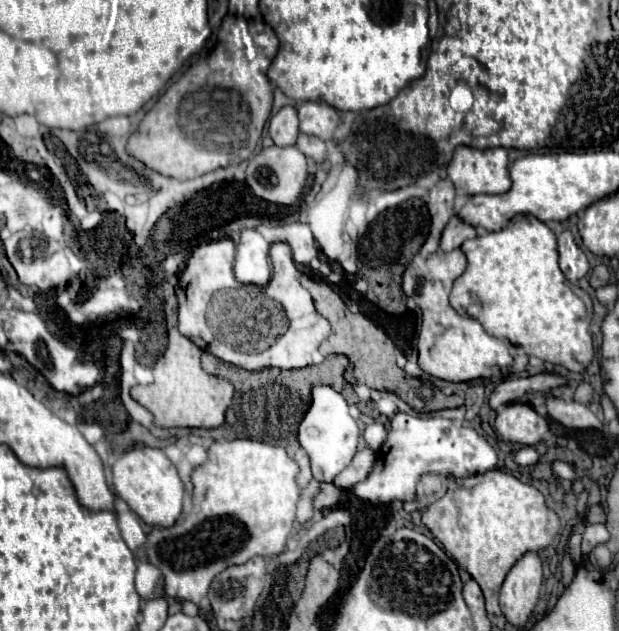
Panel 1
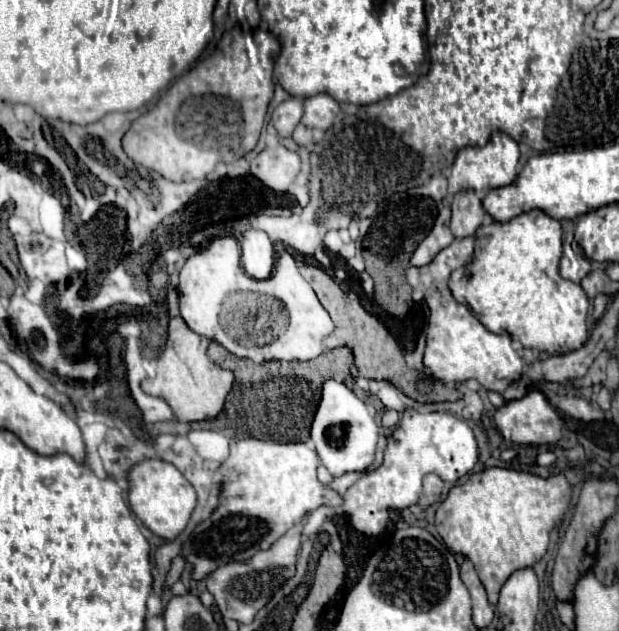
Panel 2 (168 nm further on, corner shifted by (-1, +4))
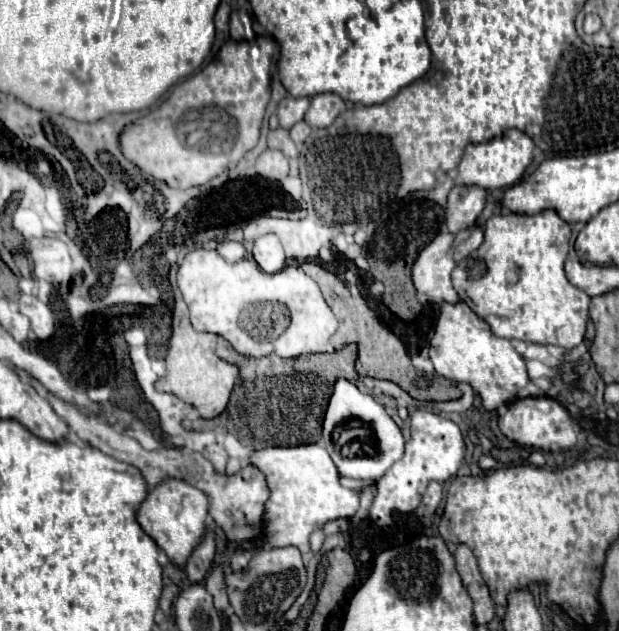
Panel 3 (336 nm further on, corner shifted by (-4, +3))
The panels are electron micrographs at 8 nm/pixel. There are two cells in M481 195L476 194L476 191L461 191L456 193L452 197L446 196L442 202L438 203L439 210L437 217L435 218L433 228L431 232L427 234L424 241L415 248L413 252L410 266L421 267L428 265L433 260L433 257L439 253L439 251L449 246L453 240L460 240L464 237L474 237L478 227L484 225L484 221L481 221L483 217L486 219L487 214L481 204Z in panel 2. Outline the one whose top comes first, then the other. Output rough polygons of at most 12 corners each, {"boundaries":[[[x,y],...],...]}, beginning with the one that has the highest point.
{"boundaries":[[[481,195],[451,197],[449,229],[454,240],[474,237],[484,225]],[[451,197],[438,203],[433,228],[415,248],[410,266],[428,265],[454,240]]]}

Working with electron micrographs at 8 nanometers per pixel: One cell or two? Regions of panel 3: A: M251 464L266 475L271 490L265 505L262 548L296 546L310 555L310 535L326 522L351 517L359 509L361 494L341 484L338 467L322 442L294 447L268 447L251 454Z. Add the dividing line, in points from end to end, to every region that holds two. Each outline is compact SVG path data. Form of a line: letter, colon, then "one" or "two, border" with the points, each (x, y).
A: one

